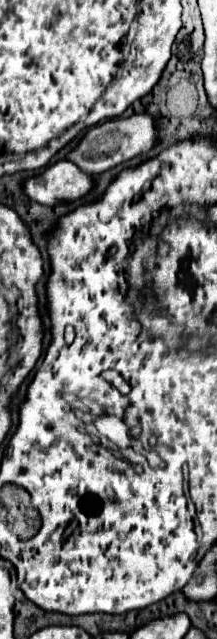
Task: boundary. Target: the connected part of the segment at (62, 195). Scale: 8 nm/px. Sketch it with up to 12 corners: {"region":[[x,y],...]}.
{"region":[[59,160],[23,180],[33,202],[55,206],[83,198],[93,178]]}

